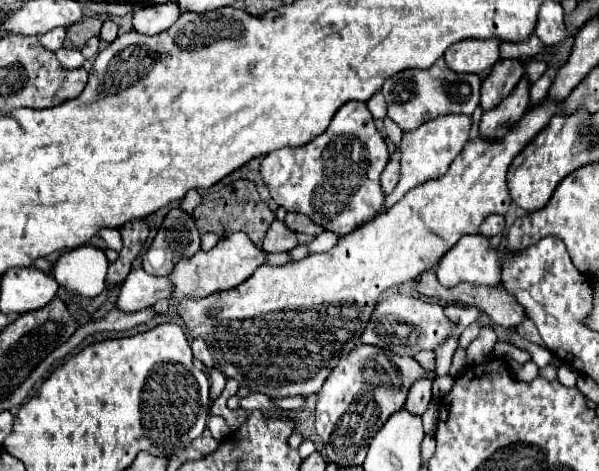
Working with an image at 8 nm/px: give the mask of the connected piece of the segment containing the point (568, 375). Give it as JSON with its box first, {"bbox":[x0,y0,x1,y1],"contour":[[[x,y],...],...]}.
{"bbox":[558,366,578,388],"contour":[[[560,366],[558,368],[558,380],[564,384],[564,386],[568,386],[568,388],[572,388],[572,386],[576,386],[576,380],[578,380],[578,372],[574,370],[574,368],[570,368],[570,366]]]}

